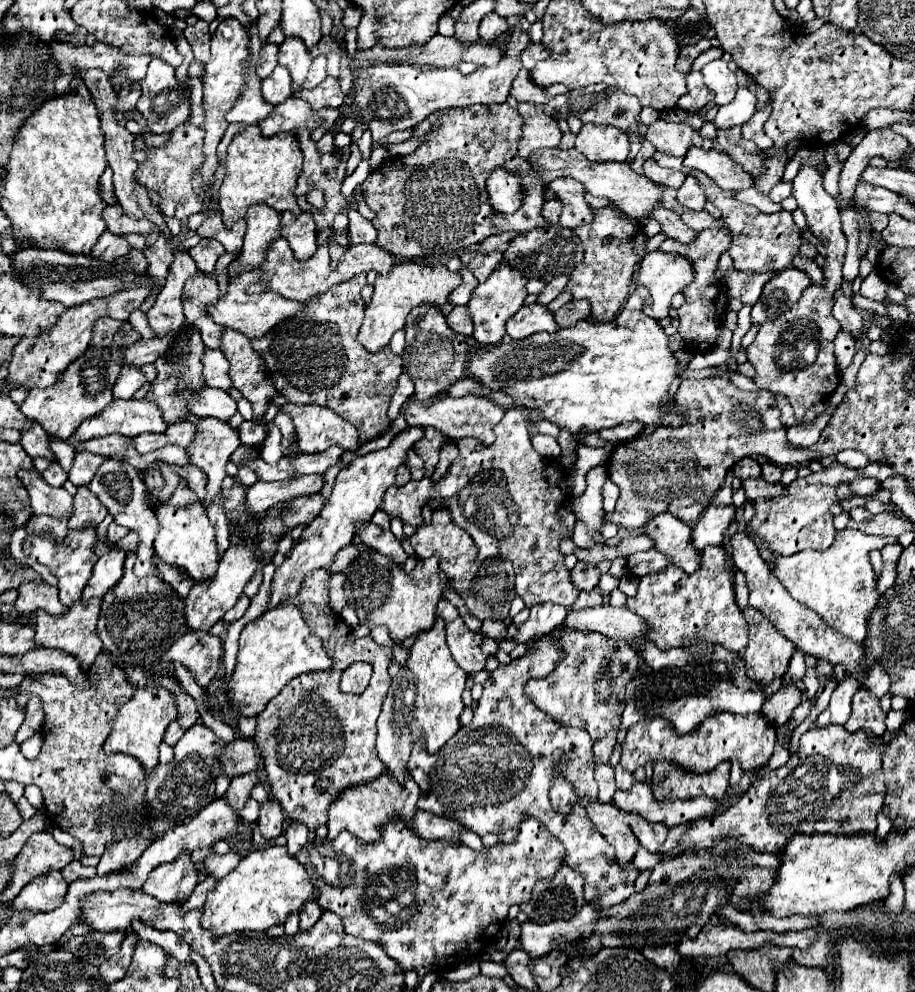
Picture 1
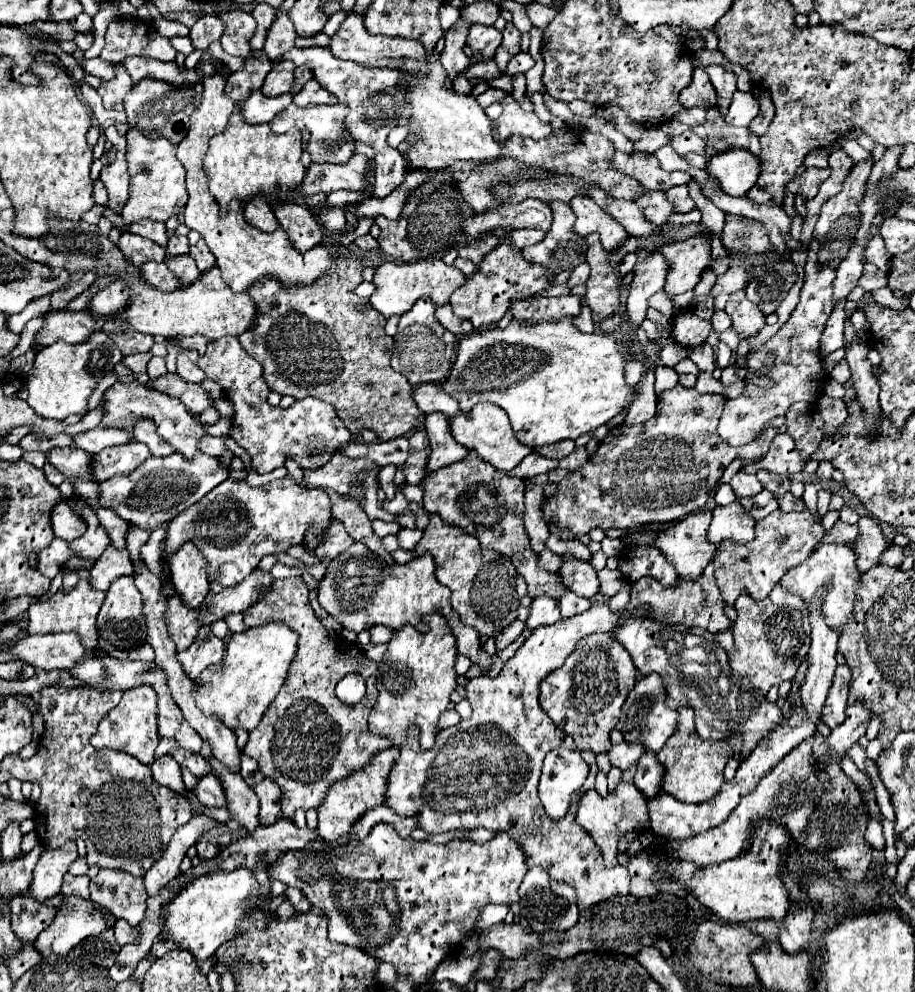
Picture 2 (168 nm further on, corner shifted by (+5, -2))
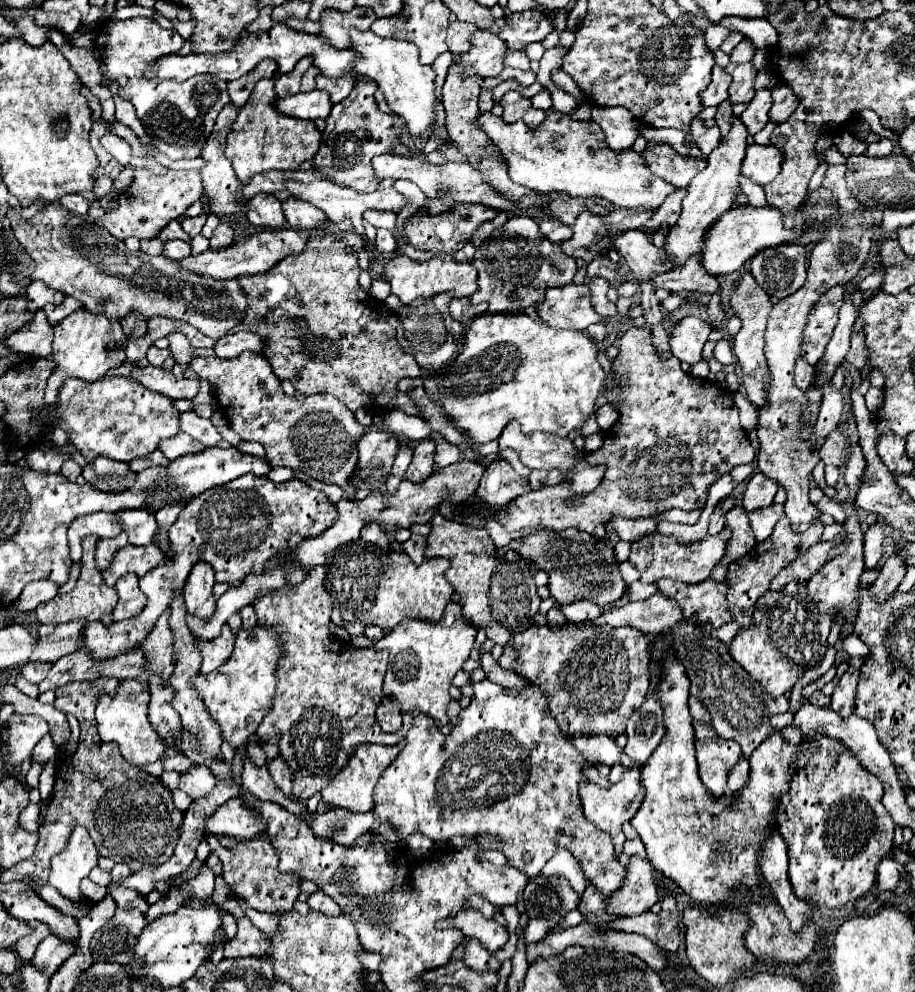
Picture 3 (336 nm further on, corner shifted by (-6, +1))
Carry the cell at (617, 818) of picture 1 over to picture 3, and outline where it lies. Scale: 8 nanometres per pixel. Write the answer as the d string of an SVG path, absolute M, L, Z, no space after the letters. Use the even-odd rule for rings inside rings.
M627 769L621 777L619 783L615 785L609 785L609 787L599 787L595 783L581 783L579 787L579 799L583 803L583 813L587 817L589 823L593 823L595 827L599 827L601 831L609 833L611 839L613 839L613 847L615 847L615 855L621 855L623 851L623 841L625 841L625 835L621 831L621 825L625 821L629 821L639 805L643 803L643 797L645 797L645 789L641 785L641 779L639 779L639 769Z

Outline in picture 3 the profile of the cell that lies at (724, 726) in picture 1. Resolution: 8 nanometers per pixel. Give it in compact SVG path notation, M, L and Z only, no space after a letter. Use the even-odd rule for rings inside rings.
M575 735L571 739L571 743L593 765L597 765L597 763L613 765L619 761L619 757L623 753L623 749L619 749L615 745L613 737L609 737L609 735Z

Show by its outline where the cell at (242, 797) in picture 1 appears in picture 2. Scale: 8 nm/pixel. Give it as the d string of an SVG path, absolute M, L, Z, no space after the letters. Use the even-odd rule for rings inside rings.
M208 774L208 776L200 778L200 782L194 788L194 794L208 808L226 804L226 794L222 790L222 780L216 774Z

